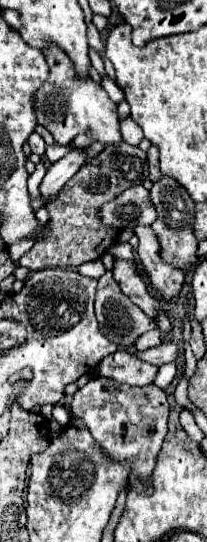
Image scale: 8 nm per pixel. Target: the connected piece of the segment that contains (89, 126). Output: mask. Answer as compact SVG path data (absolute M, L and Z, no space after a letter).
M51 47L45 53L45 57L51 69L51 75L35 95L35 109L37 109L39 125L47 127L59 145L69 145L75 135L87 133L87 131L91 131L93 141L99 141L103 145L121 143L123 137L119 129L121 121L119 121L117 105L107 97L105 89L91 79L77 81L73 63L61 49Z

